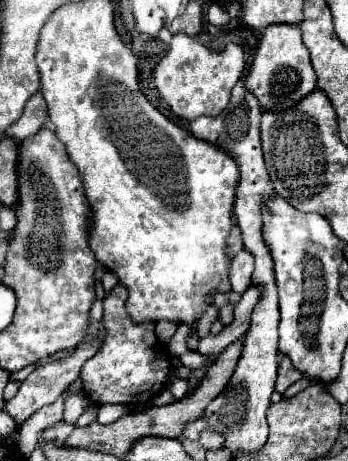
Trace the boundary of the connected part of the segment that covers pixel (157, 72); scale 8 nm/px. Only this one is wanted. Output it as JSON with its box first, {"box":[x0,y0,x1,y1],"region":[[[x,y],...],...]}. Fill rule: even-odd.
{"box":[138,33,244,121],"region":[[[186,33],[172,35],[172,41],[168,45],[168,53],[158,53],[160,61],[156,67],[150,67],[150,77],[142,75],[138,69],[138,85],[146,89],[146,81],[152,83],[160,93],[160,97],[170,105],[172,113],[194,121],[196,117],[210,115],[216,117],[230,101],[230,91],[236,85],[236,81],[242,75],[244,69],[244,51],[236,43],[228,43],[222,51],[210,51],[202,43],[198,43],[194,37]]]}

